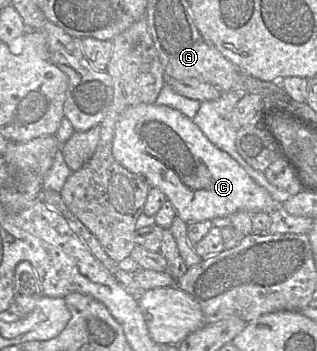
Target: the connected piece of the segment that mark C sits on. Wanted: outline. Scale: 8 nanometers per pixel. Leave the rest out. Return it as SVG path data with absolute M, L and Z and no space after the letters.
M141 103L126 108L115 125L112 154L124 168L144 177L150 187L160 189L186 224L224 218L242 211L271 214L276 206L282 205L277 204L228 153L211 143L192 119L169 106Z

